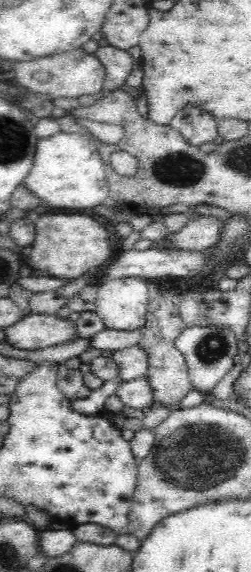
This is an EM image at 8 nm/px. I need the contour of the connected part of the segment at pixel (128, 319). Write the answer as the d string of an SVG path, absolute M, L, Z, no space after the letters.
M143 277L105 279L98 284L95 311L108 329L142 331L150 289L150 283Z

